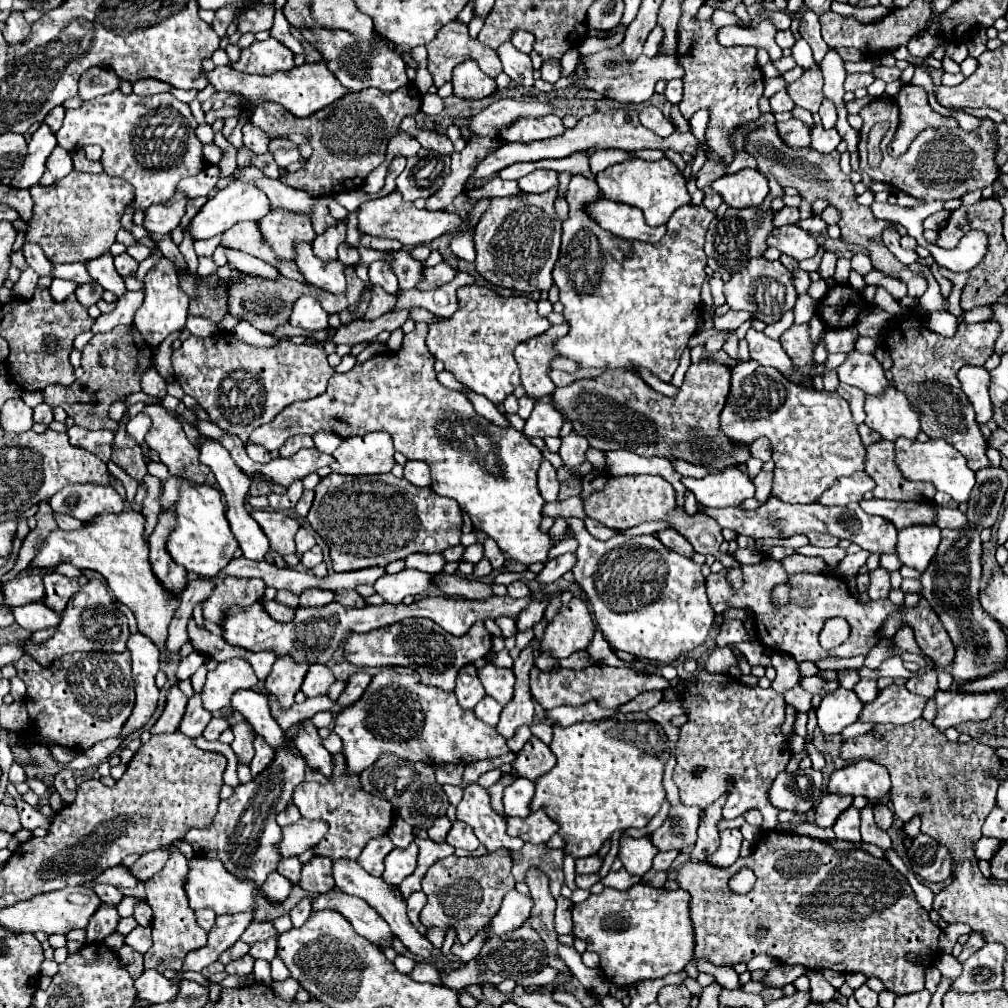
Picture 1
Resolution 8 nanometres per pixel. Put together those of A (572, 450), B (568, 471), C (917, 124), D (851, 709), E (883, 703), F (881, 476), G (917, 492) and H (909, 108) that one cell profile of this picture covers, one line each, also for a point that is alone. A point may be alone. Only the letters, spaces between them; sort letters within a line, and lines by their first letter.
A B
C H
D
E
F G

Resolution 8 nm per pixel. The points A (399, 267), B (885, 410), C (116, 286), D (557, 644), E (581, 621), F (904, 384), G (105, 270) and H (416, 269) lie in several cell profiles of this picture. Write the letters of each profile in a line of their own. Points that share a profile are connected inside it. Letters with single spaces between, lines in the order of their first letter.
A H
B
C G
D E
F

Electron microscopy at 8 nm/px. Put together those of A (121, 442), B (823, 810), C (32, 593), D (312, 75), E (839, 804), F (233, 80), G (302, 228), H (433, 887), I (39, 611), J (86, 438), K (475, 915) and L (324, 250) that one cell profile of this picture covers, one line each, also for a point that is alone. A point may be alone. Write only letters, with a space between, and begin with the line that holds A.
A
B E
C
D F
G
H K
I
J
L

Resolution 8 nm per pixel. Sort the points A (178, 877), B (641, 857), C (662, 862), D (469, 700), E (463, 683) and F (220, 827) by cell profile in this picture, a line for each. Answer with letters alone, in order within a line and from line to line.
A
B
C
D E
F

